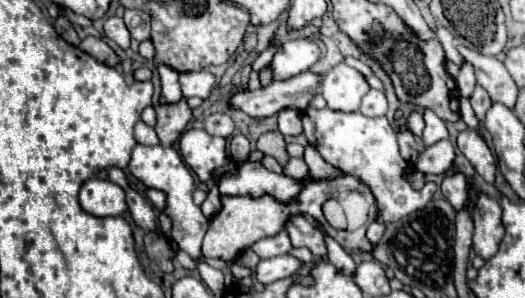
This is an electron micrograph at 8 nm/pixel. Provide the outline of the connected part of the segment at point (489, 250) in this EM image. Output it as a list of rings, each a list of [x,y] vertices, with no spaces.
[[[479,194],[475,208],[471,212],[475,232],[473,232],[473,250],[483,260],[489,260],[497,254],[499,244],[503,240],[503,224],[501,224],[501,206],[497,200],[487,194]]]

